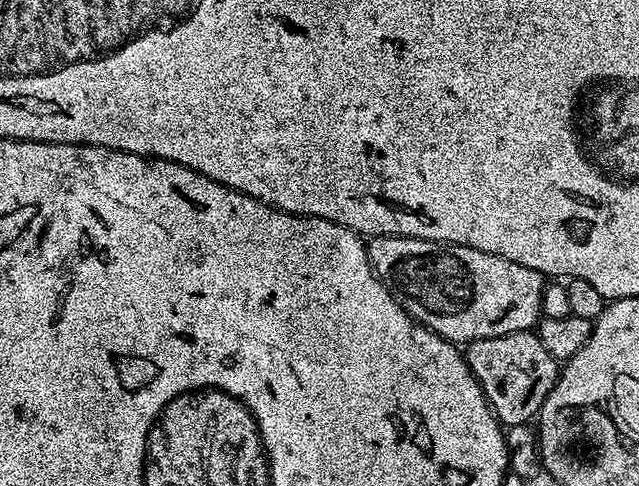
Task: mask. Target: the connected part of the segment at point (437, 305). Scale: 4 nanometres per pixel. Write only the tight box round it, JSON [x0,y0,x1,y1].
[366,235,546,345]

